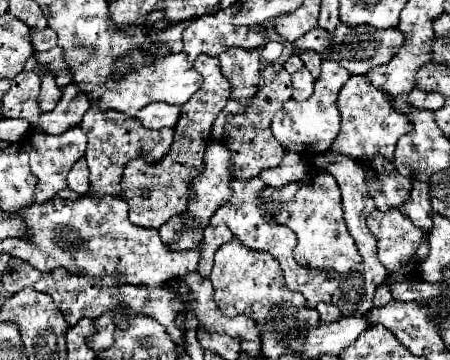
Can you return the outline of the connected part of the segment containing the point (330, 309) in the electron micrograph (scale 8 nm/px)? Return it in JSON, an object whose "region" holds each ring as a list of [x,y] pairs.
{"region":[[[319,303],[317,311],[319,311],[321,321],[339,321],[341,319],[341,311],[333,303]]]}

